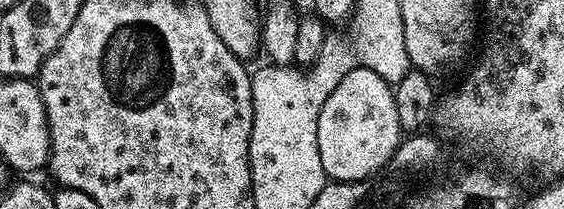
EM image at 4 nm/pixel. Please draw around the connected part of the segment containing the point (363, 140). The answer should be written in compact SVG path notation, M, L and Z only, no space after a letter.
M345 71L342 82L338 82L336 89L321 106L318 118L318 150L322 154L322 166L327 176L336 182L375 177L391 161L392 155L402 143L402 129L398 122L398 106L393 85L386 83L381 76L373 72L355 71Z

